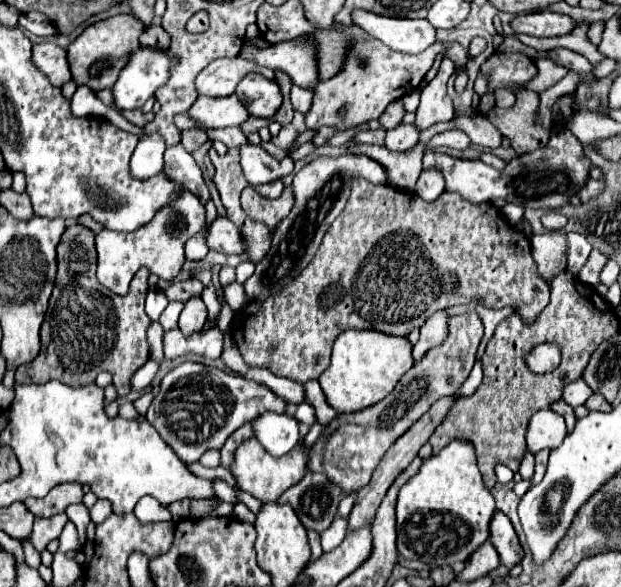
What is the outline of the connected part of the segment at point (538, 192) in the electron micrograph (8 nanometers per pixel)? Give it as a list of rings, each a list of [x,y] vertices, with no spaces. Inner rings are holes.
[[[559,126],[551,130],[551,140],[545,148],[531,154],[517,156],[503,170],[495,170],[481,160],[457,160],[435,150],[427,150],[423,156],[423,168],[443,170],[447,192],[457,192],[469,202],[495,202],[497,198],[509,198],[507,202],[525,208],[559,208],[569,202],[569,196],[577,194],[587,182],[591,162],[583,154],[581,142],[569,132],[569,128]]]

